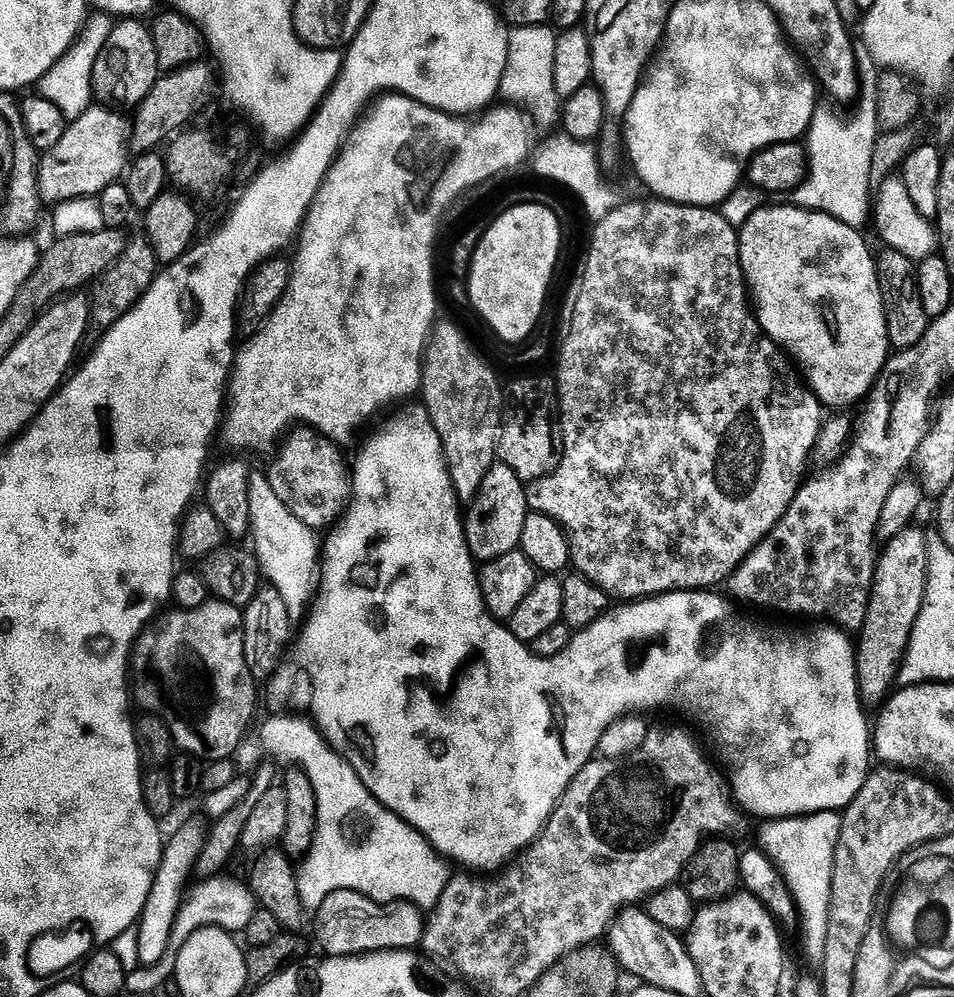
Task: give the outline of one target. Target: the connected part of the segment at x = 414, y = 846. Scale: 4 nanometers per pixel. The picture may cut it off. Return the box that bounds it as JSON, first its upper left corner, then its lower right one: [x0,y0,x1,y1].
[296,751,450,910]

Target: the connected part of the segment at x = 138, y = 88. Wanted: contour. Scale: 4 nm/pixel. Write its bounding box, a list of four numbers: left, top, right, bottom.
[92,18,162,110]

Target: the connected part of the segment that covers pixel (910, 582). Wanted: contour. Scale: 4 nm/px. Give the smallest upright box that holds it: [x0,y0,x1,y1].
[855,526,927,705]

